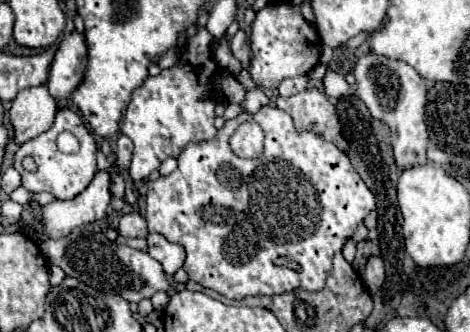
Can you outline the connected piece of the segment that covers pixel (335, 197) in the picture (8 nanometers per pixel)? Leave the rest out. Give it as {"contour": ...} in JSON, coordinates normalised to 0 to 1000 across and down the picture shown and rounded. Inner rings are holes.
{"contour":[[[562,319],[545,343],[515,337],[511,349],[481,361],[455,422],[400,434],[379,470],[379,506],[366,524],[340,530],[328,548],[315,542],[311,554],[315,693],[391,741],[391,813],[404,843],[498,904],[540,886],[587,892],[621,873],[685,873],[706,813],[711,765],[728,753],[732,729],[749,717],[783,639],[800,627],[796,584],[774,560],[740,470],[706,428],[681,416],[681,404],[664,404],[660,392],[634,398],[621,355],[587,319]],[[528,361],[549,367],[566,404],[562,464],[549,482],[498,470],[485,434],[494,398]],[[596,771],[621,777],[638,813],[591,801],[587,783]]]}

